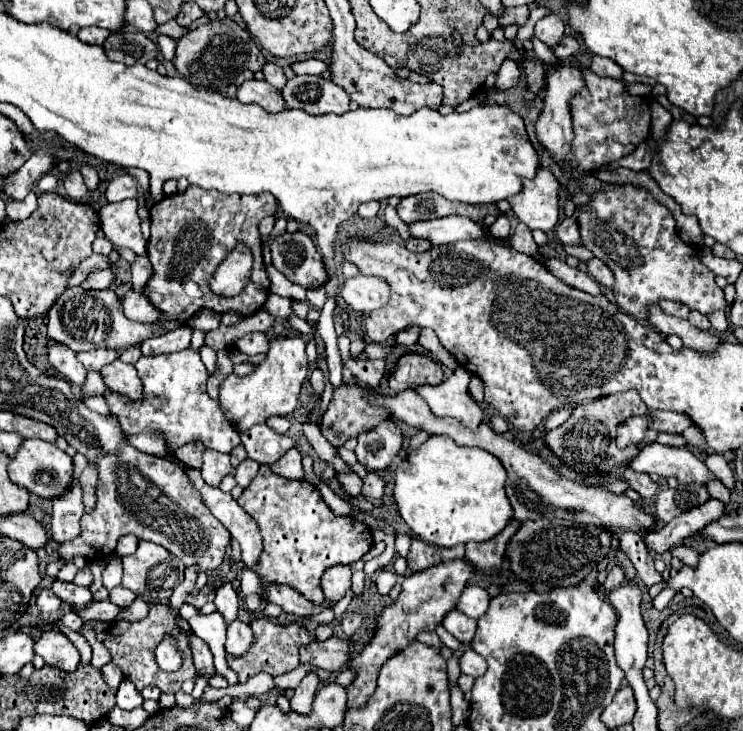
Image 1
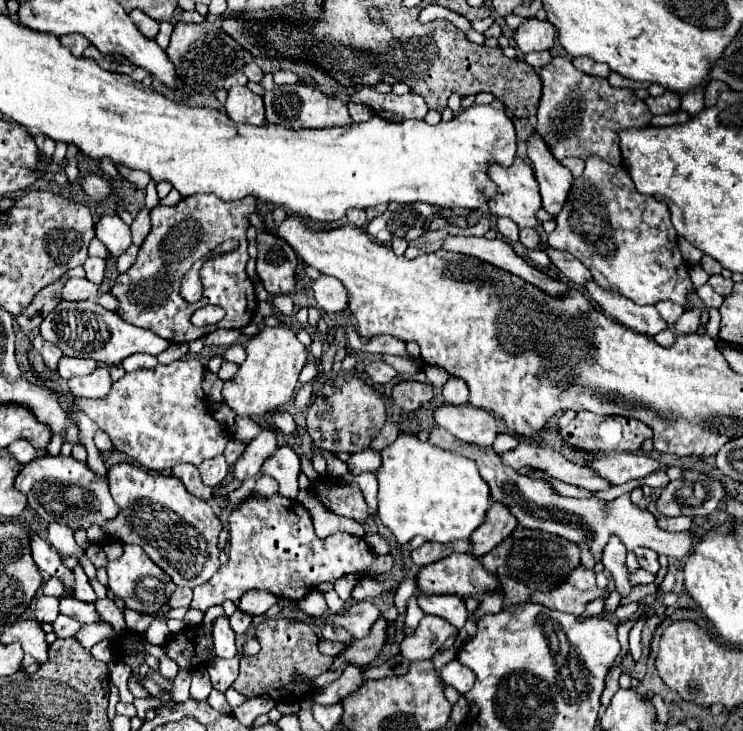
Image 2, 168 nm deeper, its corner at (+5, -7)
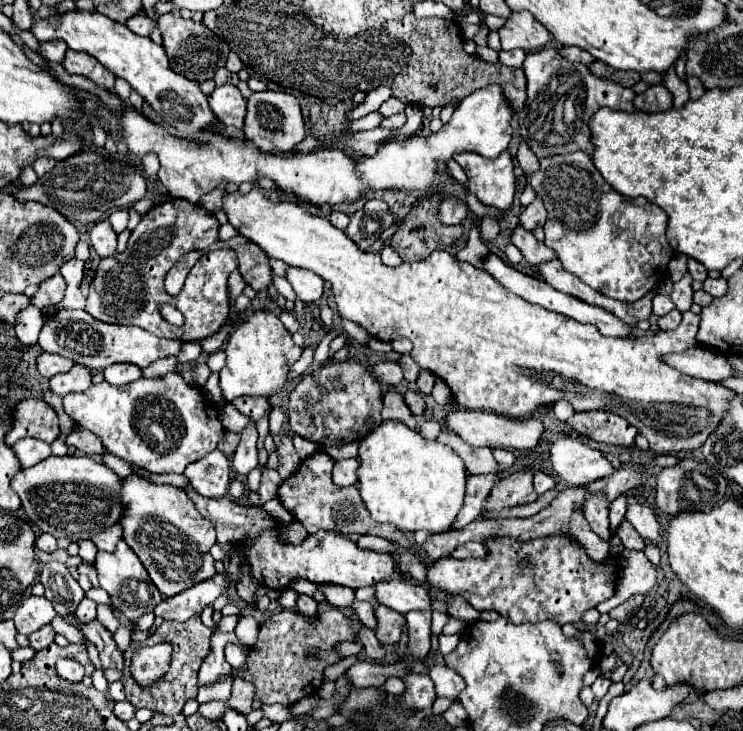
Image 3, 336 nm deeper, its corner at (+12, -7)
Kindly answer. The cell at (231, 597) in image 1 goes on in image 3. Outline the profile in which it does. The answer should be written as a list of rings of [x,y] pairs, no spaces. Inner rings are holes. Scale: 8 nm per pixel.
[[[214,629],[214,637],[212,637],[212,651],[210,655],[204,659],[202,667],[200,667],[200,675],[198,675],[198,687],[204,685],[212,685],[222,681],[224,677],[232,677],[234,671],[232,667],[226,663],[224,659],[224,647],[228,643],[236,641],[234,633],[222,633],[220,629]]]

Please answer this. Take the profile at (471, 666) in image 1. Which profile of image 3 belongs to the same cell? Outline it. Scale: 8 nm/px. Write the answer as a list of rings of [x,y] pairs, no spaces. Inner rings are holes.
[[[434,665],[430,671],[430,679],[434,681],[438,697],[456,699],[460,695],[460,691],[466,687],[464,679],[446,665]]]

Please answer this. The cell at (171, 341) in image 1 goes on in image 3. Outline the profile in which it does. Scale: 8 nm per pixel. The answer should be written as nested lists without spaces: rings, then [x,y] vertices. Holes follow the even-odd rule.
[[[120,363],[120,365],[106,367],[102,373],[104,373],[104,379],[110,385],[126,385],[126,383],[132,383],[132,381],[136,381],[136,379],[142,377],[140,367],[128,365],[128,363]]]

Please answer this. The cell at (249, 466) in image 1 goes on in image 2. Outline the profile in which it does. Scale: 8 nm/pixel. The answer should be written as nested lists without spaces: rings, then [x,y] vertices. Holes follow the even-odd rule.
[[[263,429],[243,451],[243,455],[233,465],[233,477],[239,481],[251,479],[261,471],[263,461],[277,449],[277,435],[269,429]]]

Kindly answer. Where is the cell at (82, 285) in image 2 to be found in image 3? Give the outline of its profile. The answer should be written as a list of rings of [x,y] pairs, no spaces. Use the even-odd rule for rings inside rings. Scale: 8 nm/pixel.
[[[56,273],[54,277],[42,281],[38,285],[38,291],[30,297],[30,303],[38,309],[42,307],[50,307],[50,305],[56,305],[58,301],[62,301],[64,297],[64,291],[66,291],[66,283],[62,279],[60,273]]]

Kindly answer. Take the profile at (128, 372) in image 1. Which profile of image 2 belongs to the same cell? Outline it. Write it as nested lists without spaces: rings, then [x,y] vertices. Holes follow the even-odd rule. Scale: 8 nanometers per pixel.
[[[97,367],[87,377],[73,377],[69,381],[69,389],[75,397],[103,397],[107,391],[111,391],[111,375],[107,367]]]

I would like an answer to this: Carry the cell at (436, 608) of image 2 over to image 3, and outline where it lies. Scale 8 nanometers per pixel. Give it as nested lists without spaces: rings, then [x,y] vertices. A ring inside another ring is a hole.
[[[404,579],[380,581],[374,585],[374,599],[398,613],[408,613],[412,609],[430,609],[430,595],[422,585],[412,585]]]

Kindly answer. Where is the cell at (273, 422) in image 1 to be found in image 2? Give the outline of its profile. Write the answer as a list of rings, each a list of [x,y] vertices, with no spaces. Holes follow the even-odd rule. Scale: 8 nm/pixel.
[[[237,417],[235,419],[235,429],[233,429],[233,437],[235,439],[243,439],[243,441],[251,441],[255,435],[259,435],[263,429],[257,421],[253,421],[251,417]]]

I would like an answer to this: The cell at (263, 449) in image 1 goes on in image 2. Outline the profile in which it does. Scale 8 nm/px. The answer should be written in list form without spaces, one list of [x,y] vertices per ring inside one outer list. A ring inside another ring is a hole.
[[[277,447],[277,451],[263,463],[261,473],[271,475],[273,479],[279,481],[281,495],[287,495],[289,499],[297,497],[299,493],[297,477],[301,473],[301,465],[299,455],[291,447]]]

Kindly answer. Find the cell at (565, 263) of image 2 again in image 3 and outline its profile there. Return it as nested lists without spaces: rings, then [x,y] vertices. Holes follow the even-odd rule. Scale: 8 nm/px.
[[[520,225],[512,231],[512,245],[516,245],[520,249],[520,253],[524,255],[524,259],[530,265],[540,265],[540,263],[556,259],[556,255],[554,255],[552,249],[548,249],[542,241],[538,241],[532,233],[528,233]]]

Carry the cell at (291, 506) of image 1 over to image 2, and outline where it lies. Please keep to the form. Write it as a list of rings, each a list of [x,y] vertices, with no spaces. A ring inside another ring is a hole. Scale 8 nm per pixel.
[[[275,493],[273,497],[249,497],[231,515],[231,547],[229,561],[203,585],[193,589],[191,607],[207,611],[211,605],[221,605],[225,599],[237,603],[251,589],[265,589],[277,597],[291,601],[303,599],[323,581],[337,581],[349,573],[379,575],[393,567],[393,557],[375,555],[363,537],[335,533],[329,539],[319,539],[313,531],[309,511],[297,501]]]

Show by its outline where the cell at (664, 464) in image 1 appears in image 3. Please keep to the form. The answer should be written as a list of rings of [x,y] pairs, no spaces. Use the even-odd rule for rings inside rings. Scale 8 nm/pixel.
[[[560,437],[550,445],[548,459],[556,475],[572,487],[584,487],[586,483],[598,481],[614,471],[600,451],[568,437]]]

